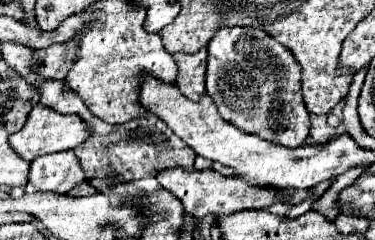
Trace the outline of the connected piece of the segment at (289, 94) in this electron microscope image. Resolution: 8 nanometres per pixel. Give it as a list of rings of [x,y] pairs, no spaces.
[[[220,28],[208,46],[208,72],[206,72],[206,92],[216,102],[218,112],[224,120],[238,126],[244,132],[258,134],[264,140],[296,148],[302,146],[308,136],[308,110],[302,98],[300,66],[292,52],[280,42],[270,38],[258,28]]]

